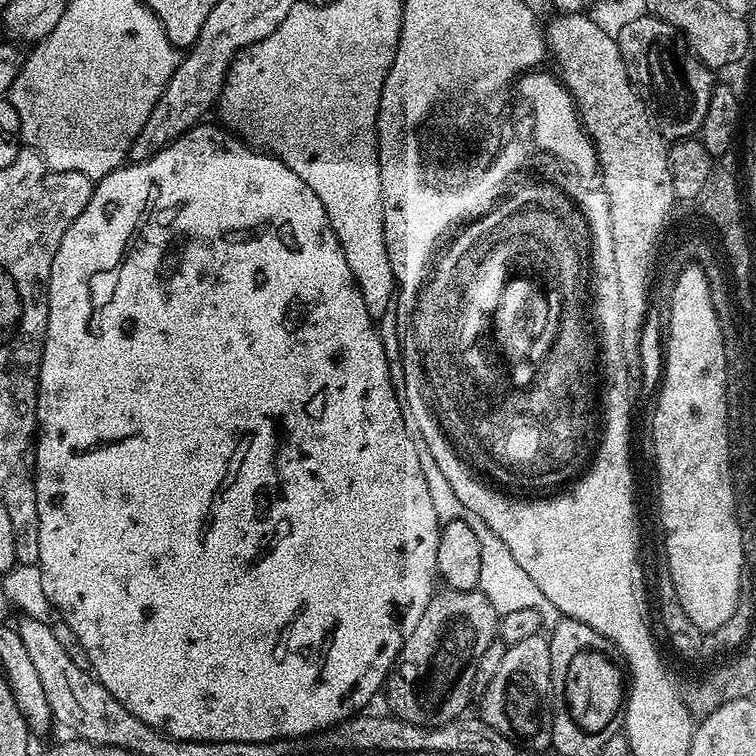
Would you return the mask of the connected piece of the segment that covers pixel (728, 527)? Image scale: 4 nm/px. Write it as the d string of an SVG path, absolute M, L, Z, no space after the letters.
M690 263L685 265L683 268L679 269L676 274L676 280L672 284L672 289L676 291L676 300L674 301L673 307L673 324L670 326L670 338L666 342L666 355L668 357L664 360L664 385L660 388L660 397L656 400L656 413L653 416L650 416L651 424L654 426L654 448L651 451L651 455L656 457L656 476L660 479L660 524L664 527L664 541L662 541L662 547L666 552L666 558L669 559L669 568L670 568L670 576L674 582L674 588L678 594L678 601L682 604L684 610L686 610L687 616L694 622L695 626L698 626L698 630L703 632L704 634L710 633L714 630L718 630L720 626L724 623L728 622L732 615L733 604L735 604L736 600L736 584L738 579L738 574L740 572L739 559L738 559L738 537L740 532L737 532L735 520L732 518L732 492L731 488L729 488L729 476L728 476L728 460L727 460L727 449L725 447L725 436L722 431L722 408L721 408L721 373L724 370L724 352L722 350L722 345L720 344L720 332L714 332L714 328L712 328L712 324L710 322L716 322L716 320L710 320L710 316L712 314L712 307L709 304L708 300L708 290L709 285L707 282L706 274L700 268L699 265L695 263Z

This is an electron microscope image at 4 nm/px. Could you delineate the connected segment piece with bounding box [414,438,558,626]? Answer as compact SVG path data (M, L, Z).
M414 439L414 450L418 450L418 462L422 462L422 474L426 478L426 486L430 490L430 499L434 506L434 514L438 514L441 525L449 524L455 520L464 520L470 530L474 530L474 535L478 537L478 546L482 550L482 574L480 575L480 586L478 591L486 598L490 598L490 604L500 616L511 614L514 610L538 610L541 621L545 625L555 625L558 619L556 607L538 590L538 585L534 583L534 578L518 566L518 561L514 554L510 554L509 547L503 542L498 534L490 530L490 526L478 518L477 515L468 512L462 502L458 500L454 491L450 488L449 479L441 473L441 469L434 462L434 457L430 454L429 444L424 439Z

